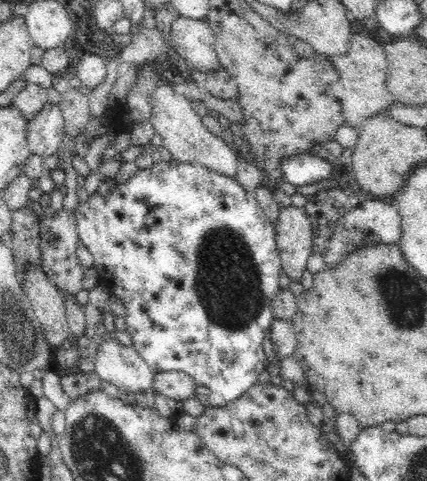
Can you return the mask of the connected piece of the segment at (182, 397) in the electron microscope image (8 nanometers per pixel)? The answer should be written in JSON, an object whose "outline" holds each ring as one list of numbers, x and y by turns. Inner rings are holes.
{"outline":[[170,371,155,373,152,389,172,400,185,401,195,396,193,378,184,372]]}

